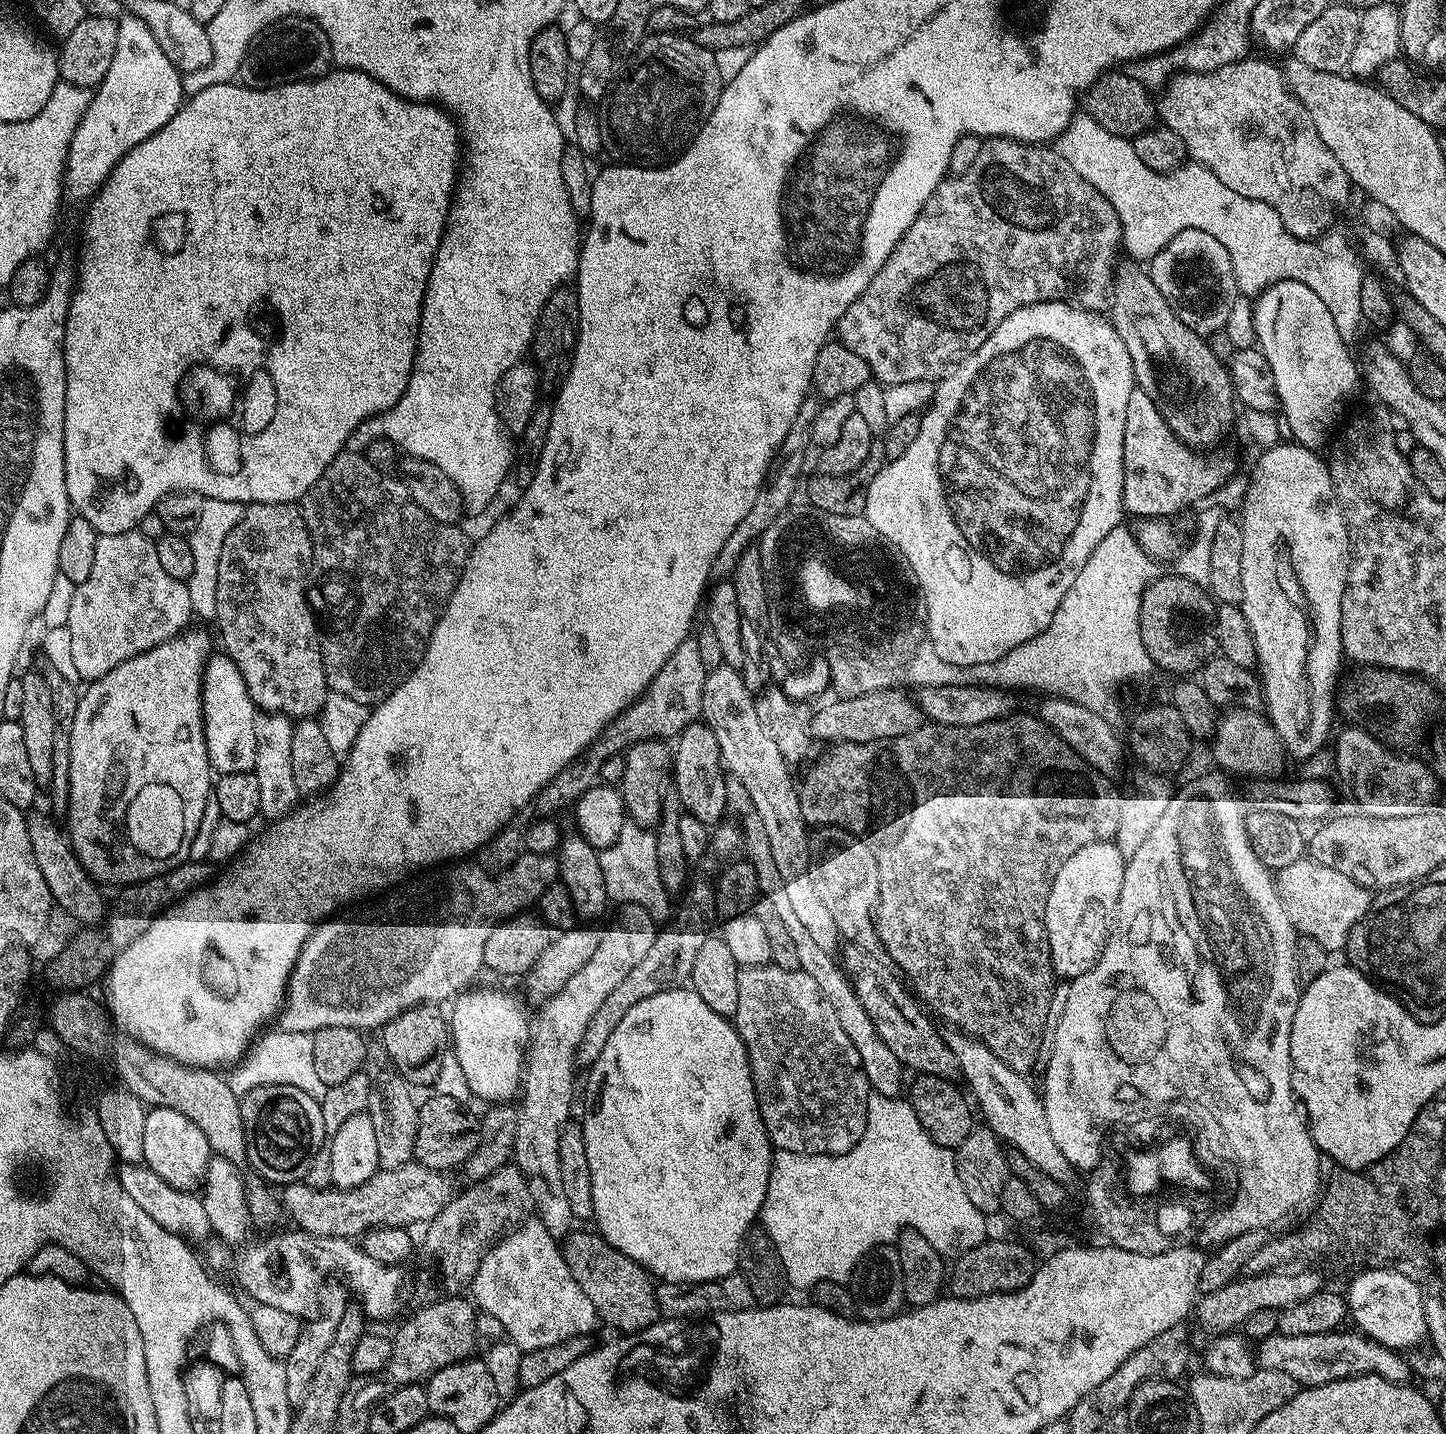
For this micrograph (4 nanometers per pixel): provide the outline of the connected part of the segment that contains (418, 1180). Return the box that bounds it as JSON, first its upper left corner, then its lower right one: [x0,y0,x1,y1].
[280,1163,454,1238]

